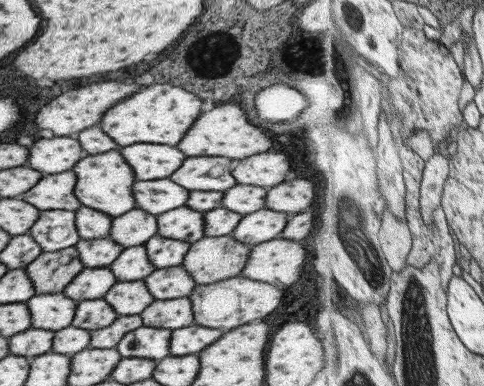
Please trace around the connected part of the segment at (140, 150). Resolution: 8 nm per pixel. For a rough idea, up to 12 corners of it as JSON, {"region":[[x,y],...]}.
{"region":[[164,144],[120,148],[136,180],[168,178],[184,156]]}

